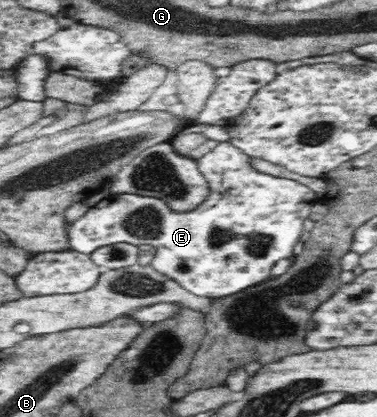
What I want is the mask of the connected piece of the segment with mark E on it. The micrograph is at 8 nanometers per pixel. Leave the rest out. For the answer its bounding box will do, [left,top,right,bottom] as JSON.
[62,141,322,300]

